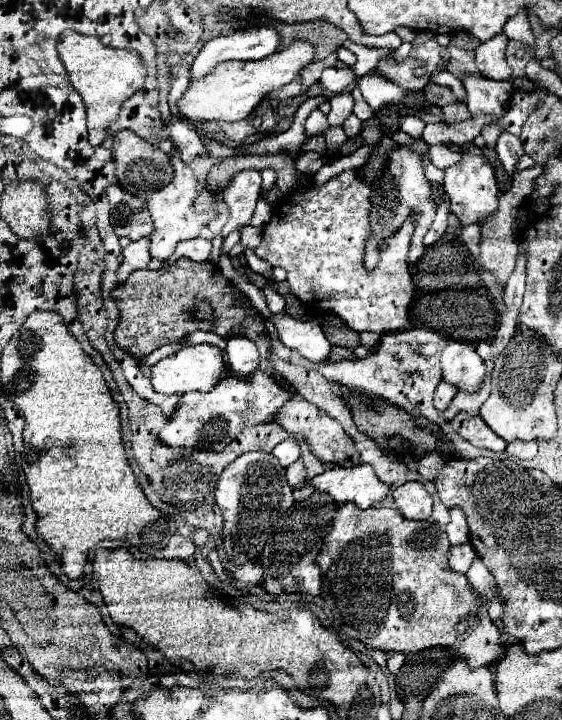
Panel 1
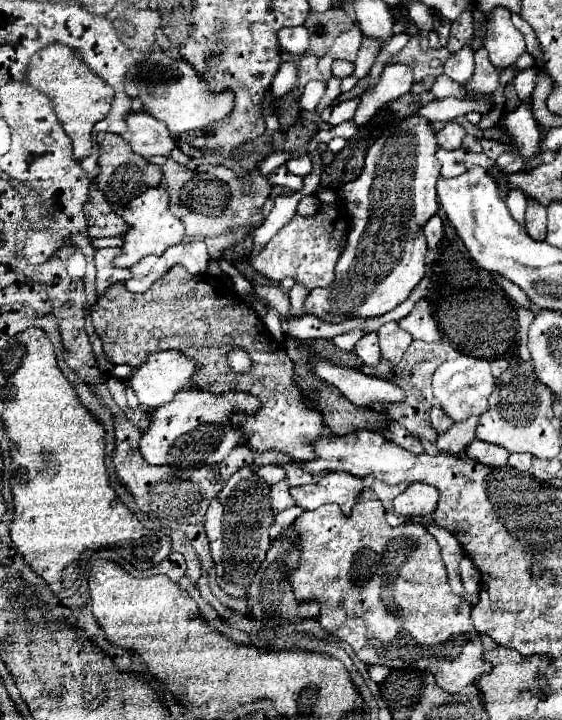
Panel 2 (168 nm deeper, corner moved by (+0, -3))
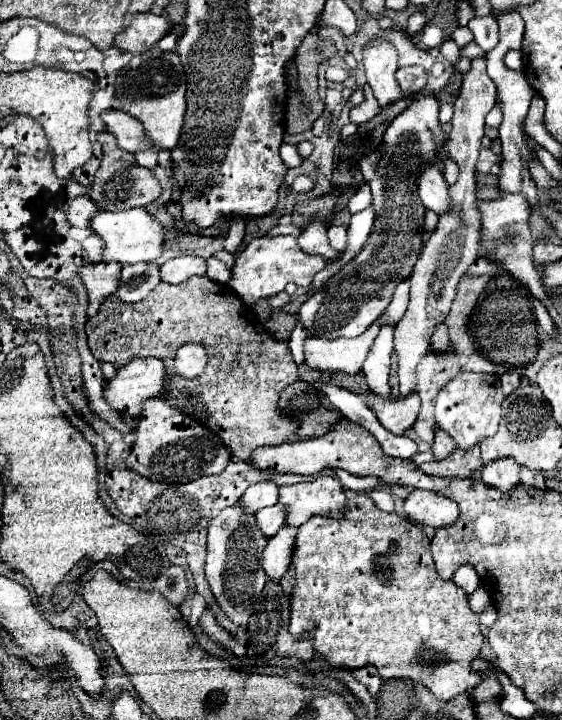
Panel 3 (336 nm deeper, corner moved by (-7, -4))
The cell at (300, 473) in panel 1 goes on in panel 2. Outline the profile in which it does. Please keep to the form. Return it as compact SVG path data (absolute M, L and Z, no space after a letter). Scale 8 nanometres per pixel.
M287 480L277 482L277 486L271 488L269 496L271 496L271 512L273 514L279 514L279 512L283 512L283 510L293 506L293 498L289 498L289 484L287 484Z

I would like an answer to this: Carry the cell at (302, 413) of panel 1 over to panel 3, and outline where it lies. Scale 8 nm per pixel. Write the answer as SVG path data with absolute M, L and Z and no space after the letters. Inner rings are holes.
M190 277L178 285L160 281L158 287L140 303L124 303L116 299L116 295L104 299L100 311L86 323L88 345L98 361L108 361L116 368L125 366L136 357L160 357L168 371L166 399L172 403L172 407L180 407L188 415L202 421L224 441L234 457L248 461L254 449L264 445L280 445L296 437L300 425L278 409L278 399L280 391L286 385L296 383L300 377L288 343L280 343L266 333L256 321L256 315L244 309L252 307L244 305L240 295L236 295L236 291L232 291L228 285L210 281L208 277ZM186 343L200 343L208 353L204 373L194 379L186 379L174 369L174 355Z

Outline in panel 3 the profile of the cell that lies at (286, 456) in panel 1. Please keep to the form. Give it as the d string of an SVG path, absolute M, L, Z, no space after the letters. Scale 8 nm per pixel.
M274 481L254 483L242 495L242 503L244 503L246 513L256 513L268 505L278 503L278 499L280 499L280 493L278 493L278 485Z

